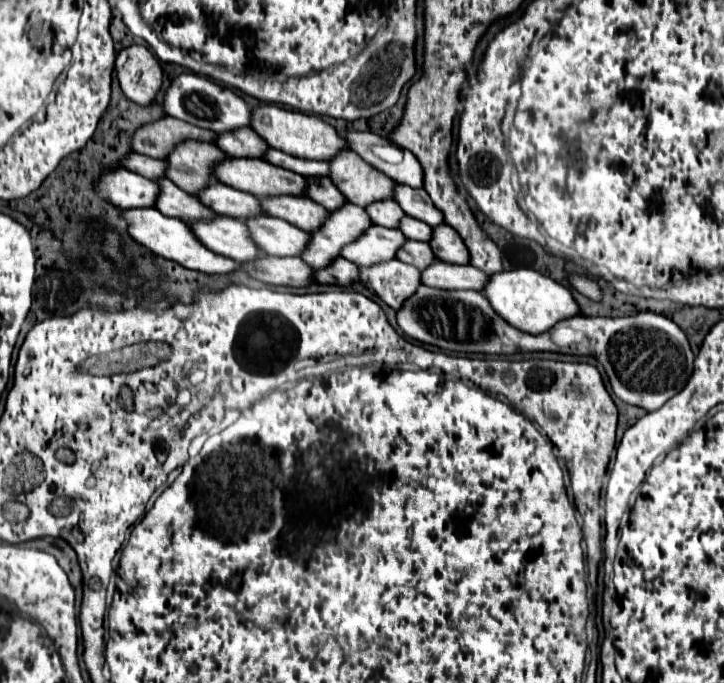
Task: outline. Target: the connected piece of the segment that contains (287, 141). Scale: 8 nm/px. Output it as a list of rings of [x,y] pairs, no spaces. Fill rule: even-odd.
[[[261,105],[261,107],[251,109],[251,129],[259,137],[263,137],[269,147],[291,153],[295,157],[307,157],[307,159],[321,161],[323,157],[331,157],[331,153],[339,153],[339,149],[347,147],[343,145],[343,137],[319,117],[305,115],[299,111],[289,111],[277,105]]]

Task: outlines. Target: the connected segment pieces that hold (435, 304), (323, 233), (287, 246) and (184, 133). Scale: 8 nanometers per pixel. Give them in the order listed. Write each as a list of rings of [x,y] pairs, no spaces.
[[[421,285],[397,309],[397,325],[407,337],[457,353],[509,355],[525,351],[559,351],[551,339],[551,331],[529,335],[507,325],[493,313],[493,309],[487,305],[487,299],[479,291],[445,291]]]
[[[345,203],[331,211],[319,229],[309,233],[309,243],[299,257],[313,269],[321,269],[331,257],[339,255],[345,243],[359,237],[367,225],[371,225],[371,219],[367,219],[365,209]]]
[[[257,215],[243,219],[253,243],[267,255],[299,255],[299,249],[303,249],[303,241],[307,241],[307,233],[297,229],[295,225],[269,217],[269,215]]]
[[[165,115],[153,123],[139,127],[131,137],[131,147],[135,153],[165,159],[167,153],[175,147],[175,143],[179,143],[183,139],[213,141],[213,137],[215,137],[215,133],[211,133],[207,129],[199,129],[191,123]]]

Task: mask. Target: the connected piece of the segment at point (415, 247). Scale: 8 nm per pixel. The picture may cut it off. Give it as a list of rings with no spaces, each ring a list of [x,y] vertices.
[[[407,239],[403,243],[403,247],[397,251],[397,259],[403,261],[403,263],[409,263],[417,269],[425,269],[427,265],[431,265],[431,261],[435,259],[429,245],[423,243],[423,241],[413,241],[413,239]]]

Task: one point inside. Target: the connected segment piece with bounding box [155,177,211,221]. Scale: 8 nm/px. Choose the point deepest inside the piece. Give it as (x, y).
(174, 202)

